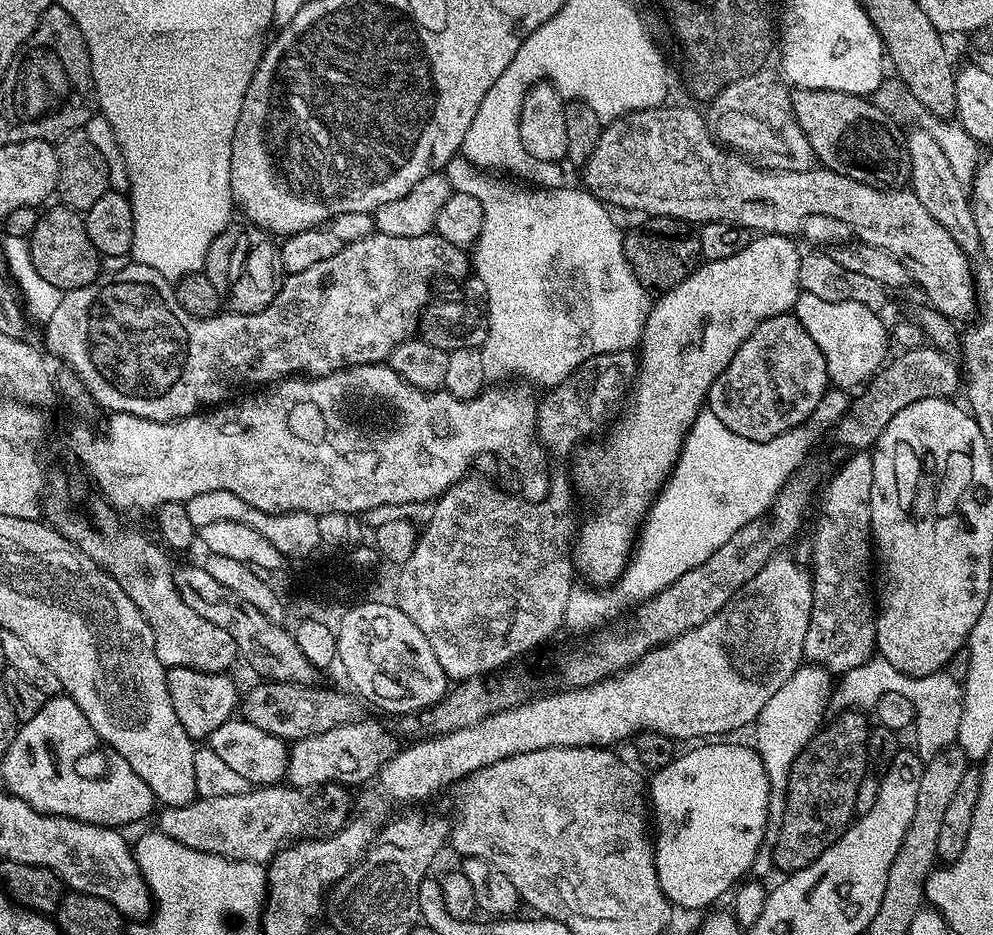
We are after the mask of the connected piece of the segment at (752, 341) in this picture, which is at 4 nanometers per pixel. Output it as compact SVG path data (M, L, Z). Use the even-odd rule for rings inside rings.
M781 314L763 320L738 346L730 366L714 378L706 408L734 434L766 442L806 422L829 387L826 358L818 342L806 334L806 326L795 314Z

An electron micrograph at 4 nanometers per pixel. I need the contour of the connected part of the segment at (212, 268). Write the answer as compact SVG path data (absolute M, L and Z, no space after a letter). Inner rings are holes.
M248 222L238 224L222 230L222 234L210 242L202 271L210 278L214 290L218 290L221 305L227 311L254 314L266 310L266 306L274 302L286 273L277 241L263 228Z

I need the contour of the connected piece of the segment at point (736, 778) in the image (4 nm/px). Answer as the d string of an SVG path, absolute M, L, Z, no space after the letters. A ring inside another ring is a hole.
M704 742L701 744L704 744L701 746L701 748L692 748L689 750L689 752L684 752L681 751L679 755L677 755L673 760L670 761L669 764L665 768L659 769L655 773L656 776L653 778L653 780L650 780L650 812L651 815L654 817L654 828L656 831L656 828L660 833L655 833L654 836L654 851L656 854L656 873L658 874L658 882L662 886L662 890L664 893L668 896L669 900L672 901L673 905L677 909L680 908L704 908L707 909L709 906L707 904L712 904L715 902L716 899L719 898L720 895L723 894L723 892L728 892L731 893L733 889L737 887L749 875L747 874L748 871L751 870L752 868L752 863L755 862L756 860L756 855L759 854L760 852L760 847L763 846L764 844L764 828L767 829L769 827L769 822L768 822L768 799L770 798L770 785L768 784L768 775L766 774L766 770L764 769L764 763L760 761L760 756L756 752L755 747L749 746L748 748L744 744L720 744L724 742Z

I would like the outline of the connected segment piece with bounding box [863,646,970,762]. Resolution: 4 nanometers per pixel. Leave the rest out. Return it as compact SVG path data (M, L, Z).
M967 646L955 652L946 671L941 670L929 676L908 676L905 672L899 672L894 666L890 666L890 662L886 662L883 658L873 658L863 666L864 688L868 692L873 692L873 697L876 698L886 695L887 692L901 692L906 694L906 698L910 698L916 711L914 748L920 759L927 762L942 750L956 744L958 726L962 726L964 709L964 690L961 682L968 676L969 670L970 650Z

